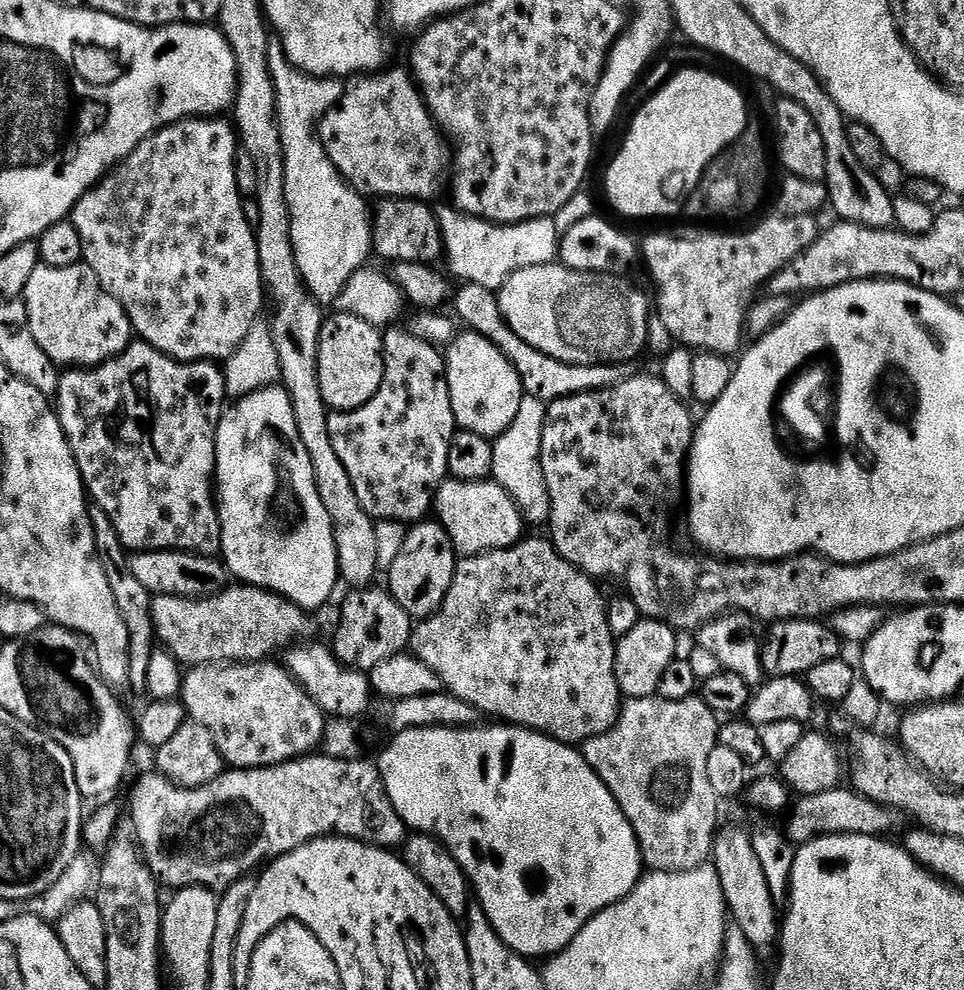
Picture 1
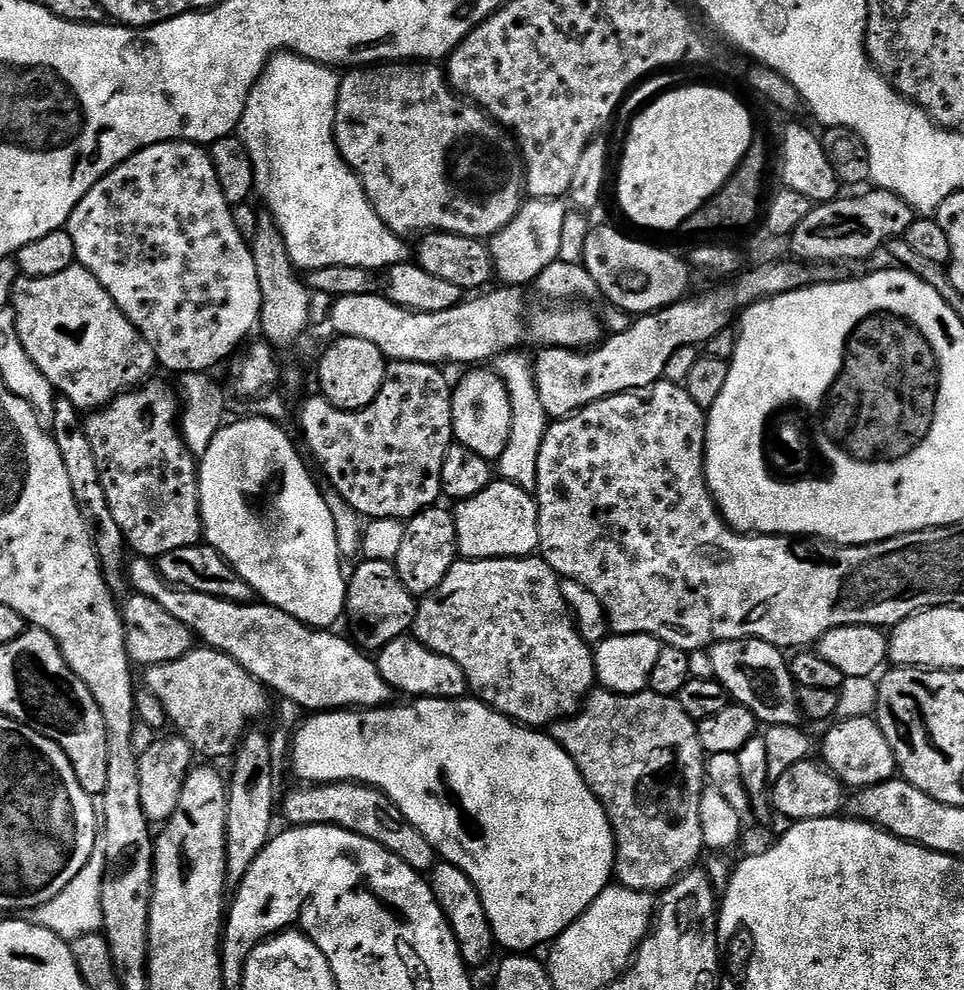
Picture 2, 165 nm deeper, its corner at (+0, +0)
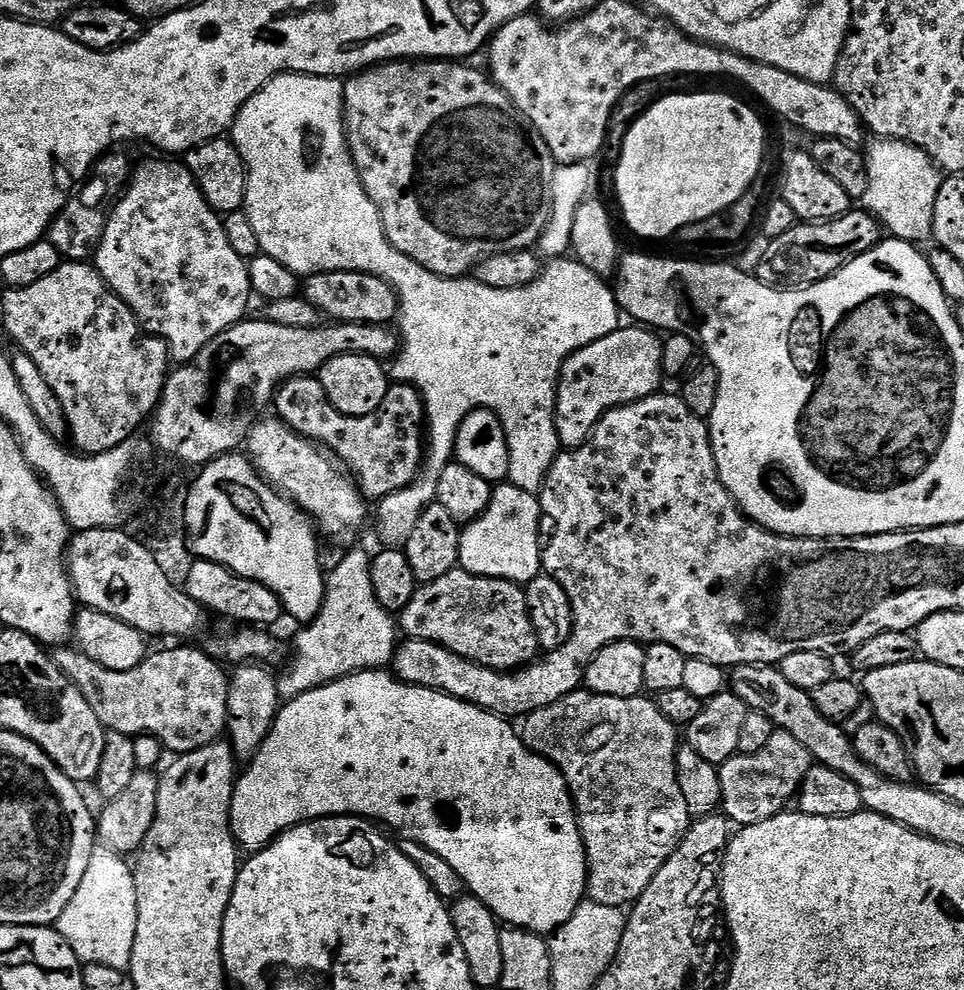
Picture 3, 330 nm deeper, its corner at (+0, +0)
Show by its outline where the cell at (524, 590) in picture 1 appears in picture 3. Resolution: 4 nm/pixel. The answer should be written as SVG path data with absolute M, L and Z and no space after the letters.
M459 566L442 574L442 578L431 580L428 584L420 584L414 598L410 598L403 612L399 613L398 624L405 637L440 644L444 648L454 650L454 654L487 668L515 670L533 663L538 656L536 632L532 629L527 591L512 580L475 576Z

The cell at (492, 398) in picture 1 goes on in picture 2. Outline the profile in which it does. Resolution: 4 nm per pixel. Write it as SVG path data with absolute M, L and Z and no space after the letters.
M480 366L468 370L452 388L453 437L455 443L474 450L474 454L482 454L490 462L499 461L506 450L508 439L512 433L512 403L510 394L495 371Z

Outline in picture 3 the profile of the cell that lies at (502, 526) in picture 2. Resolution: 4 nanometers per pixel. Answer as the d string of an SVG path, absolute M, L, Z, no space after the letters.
M501 482L492 489L490 506L460 533L459 567L475 576L493 576L526 586L542 572L542 536L540 540L540 501L533 493Z

